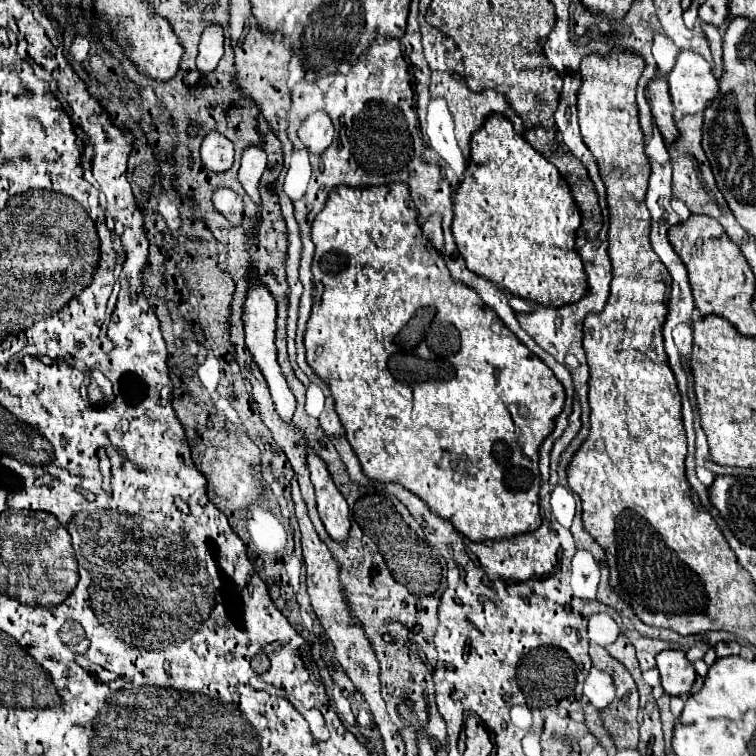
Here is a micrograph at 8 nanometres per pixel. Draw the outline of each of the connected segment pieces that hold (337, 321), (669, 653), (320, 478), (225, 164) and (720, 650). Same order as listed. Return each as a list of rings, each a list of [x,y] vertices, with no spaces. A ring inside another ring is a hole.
[[[400,182],[386,184],[386,186],[370,186],[370,188],[336,186],[330,192],[328,202],[322,208],[322,212],[314,218],[312,242],[316,246],[312,274],[314,274],[314,284],[318,288],[322,288],[322,294],[320,294],[320,306],[316,306],[316,310],[312,310],[310,320],[308,320],[308,328],[304,334],[306,362],[318,374],[318,378],[330,386],[332,398],[336,402],[336,412],[342,420],[342,426],[346,430],[346,438],[348,438],[352,450],[362,464],[362,472],[370,480],[376,480],[376,482],[402,484],[406,490],[410,490],[420,500],[424,500],[424,504],[432,512],[436,512],[440,518],[448,520],[460,534],[464,534],[466,538],[476,540],[476,542],[512,538],[516,534],[524,534],[524,532],[532,532],[532,530],[540,528],[538,446],[552,432],[554,418],[556,418],[556,414],[560,414],[560,410],[564,406],[564,388],[556,380],[552,370],[544,362],[540,362],[540,358],[536,358],[536,354],[532,354],[504,326],[504,322],[500,322],[500,318],[488,306],[484,306],[482,298],[474,290],[470,290],[462,282],[456,282],[448,274],[448,268],[446,268],[440,252],[430,246],[430,242],[426,240],[426,236],[422,234],[422,230],[418,226],[418,212],[416,212],[412,198],[410,198],[408,186],[400,184]]]
[[[664,650],[656,656],[656,664],[660,670],[662,688],[670,696],[684,696],[690,692],[696,672],[694,666],[686,660],[682,650]]]
[[[308,448],[306,460],[308,460],[310,474],[312,474],[312,484],[316,488],[320,518],[326,526],[326,532],[332,536],[332,540],[342,544],[348,540],[348,532],[350,532],[348,504],[344,496],[338,492],[338,488],[334,486],[324,460],[312,448]]]
[[[208,132],[200,146],[204,166],[214,174],[224,174],[234,162],[234,146],[220,132]]]
[[[718,642],[714,646],[716,650],[716,656],[718,658],[724,658],[724,656],[732,656],[732,654],[738,654],[740,652],[740,644],[738,642]]]

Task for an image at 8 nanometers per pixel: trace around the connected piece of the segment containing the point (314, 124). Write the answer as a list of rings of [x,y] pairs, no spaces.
[[[326,112],[310,114],[298,130],[298,138],[312,154],[322,154],[332,144],[332,136],[334,136],[334,126]]]

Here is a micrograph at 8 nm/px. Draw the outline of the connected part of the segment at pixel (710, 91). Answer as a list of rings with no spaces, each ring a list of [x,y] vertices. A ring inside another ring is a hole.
[[[682,50],[668,74],[670,98],[680,114],[696,114],[718,94],[710,64],[692,50]]]

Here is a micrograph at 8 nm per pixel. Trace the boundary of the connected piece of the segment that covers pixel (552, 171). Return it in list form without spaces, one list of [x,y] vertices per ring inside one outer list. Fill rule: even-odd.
[[[490,114],[470,136],[470,158],[452,200],[452,234],[472,272],[544,306],[562,306],[584,296],[584,266],[574,248],[580,210],[556,166],[518,136],[502,114]]]

